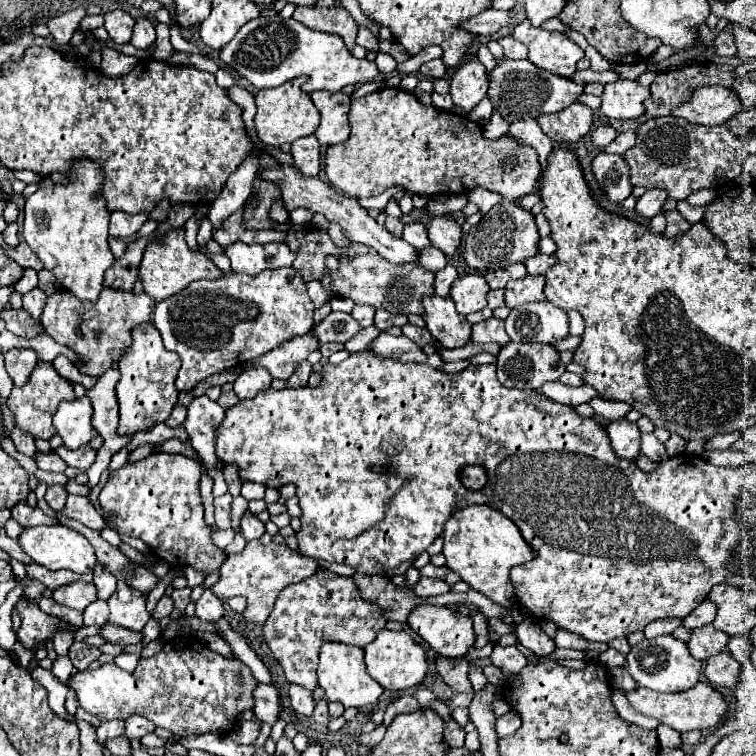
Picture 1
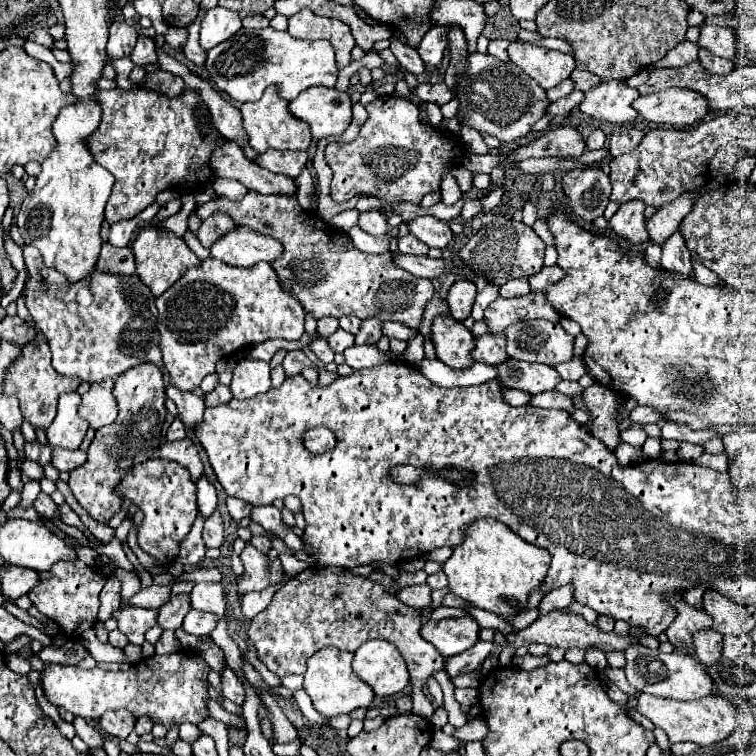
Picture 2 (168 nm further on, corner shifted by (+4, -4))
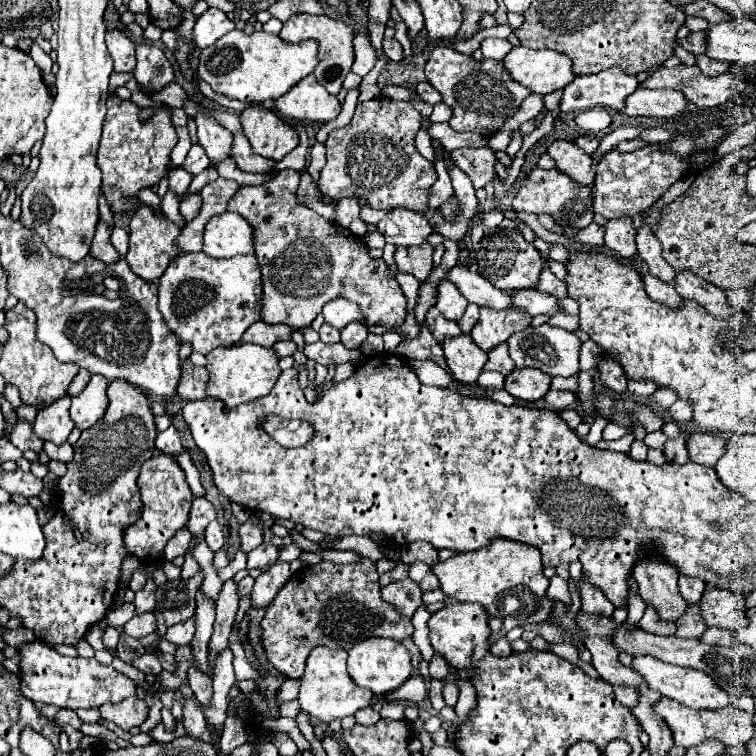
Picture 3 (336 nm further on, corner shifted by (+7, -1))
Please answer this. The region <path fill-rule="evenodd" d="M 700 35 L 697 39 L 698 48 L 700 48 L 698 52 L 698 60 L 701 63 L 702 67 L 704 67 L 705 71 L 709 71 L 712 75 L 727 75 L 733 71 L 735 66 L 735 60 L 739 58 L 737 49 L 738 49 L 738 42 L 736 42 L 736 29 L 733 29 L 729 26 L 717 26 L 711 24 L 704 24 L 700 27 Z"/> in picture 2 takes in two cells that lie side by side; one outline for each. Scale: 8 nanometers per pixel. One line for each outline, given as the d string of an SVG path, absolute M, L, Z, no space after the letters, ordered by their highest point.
M704 24L700 27L697 45L700 50L707 50L712 55L735 61L739 58L736 42L736 29L729 26Z
M705 49L699 50L698 60L705 71L709 71L712 75L727 75L733 71L735 66L735 61L717 57Z

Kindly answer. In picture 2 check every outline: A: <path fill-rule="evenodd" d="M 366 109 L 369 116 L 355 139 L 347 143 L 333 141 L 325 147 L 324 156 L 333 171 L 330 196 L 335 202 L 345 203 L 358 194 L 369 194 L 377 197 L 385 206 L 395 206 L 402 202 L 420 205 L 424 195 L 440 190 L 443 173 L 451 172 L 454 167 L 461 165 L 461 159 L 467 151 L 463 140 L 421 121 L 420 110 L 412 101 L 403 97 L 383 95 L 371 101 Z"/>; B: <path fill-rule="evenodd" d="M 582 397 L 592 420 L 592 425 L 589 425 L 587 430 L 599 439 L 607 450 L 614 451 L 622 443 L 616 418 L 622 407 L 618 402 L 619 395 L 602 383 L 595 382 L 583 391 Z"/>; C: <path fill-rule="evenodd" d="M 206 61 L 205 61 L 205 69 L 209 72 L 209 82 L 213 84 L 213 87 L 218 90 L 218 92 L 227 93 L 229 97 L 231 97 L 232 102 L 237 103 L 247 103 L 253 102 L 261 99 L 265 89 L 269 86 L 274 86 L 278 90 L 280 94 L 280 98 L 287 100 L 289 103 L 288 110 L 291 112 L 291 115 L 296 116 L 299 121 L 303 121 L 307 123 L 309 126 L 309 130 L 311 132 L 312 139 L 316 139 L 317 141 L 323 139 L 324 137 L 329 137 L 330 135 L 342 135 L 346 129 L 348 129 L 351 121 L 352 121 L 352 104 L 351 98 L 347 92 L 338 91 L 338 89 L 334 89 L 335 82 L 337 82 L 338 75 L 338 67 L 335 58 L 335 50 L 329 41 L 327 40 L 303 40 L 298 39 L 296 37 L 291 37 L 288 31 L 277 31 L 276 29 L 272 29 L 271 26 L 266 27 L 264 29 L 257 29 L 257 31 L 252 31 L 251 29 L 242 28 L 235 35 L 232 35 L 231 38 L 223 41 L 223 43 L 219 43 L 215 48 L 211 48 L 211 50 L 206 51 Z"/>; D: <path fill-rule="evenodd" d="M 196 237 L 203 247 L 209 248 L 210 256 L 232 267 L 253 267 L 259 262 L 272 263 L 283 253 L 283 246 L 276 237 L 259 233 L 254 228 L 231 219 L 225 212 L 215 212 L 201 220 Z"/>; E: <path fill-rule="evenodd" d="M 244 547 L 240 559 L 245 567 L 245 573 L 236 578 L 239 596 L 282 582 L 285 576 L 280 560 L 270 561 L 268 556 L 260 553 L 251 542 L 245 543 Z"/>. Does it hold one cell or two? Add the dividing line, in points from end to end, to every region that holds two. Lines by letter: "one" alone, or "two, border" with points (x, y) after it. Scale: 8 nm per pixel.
A: one
B: one
C: two, border (333, 87), (324, 85), (309, 86), (288, 101)
D: two, border (237, 222), (223, 234), (210, 248)
E: one

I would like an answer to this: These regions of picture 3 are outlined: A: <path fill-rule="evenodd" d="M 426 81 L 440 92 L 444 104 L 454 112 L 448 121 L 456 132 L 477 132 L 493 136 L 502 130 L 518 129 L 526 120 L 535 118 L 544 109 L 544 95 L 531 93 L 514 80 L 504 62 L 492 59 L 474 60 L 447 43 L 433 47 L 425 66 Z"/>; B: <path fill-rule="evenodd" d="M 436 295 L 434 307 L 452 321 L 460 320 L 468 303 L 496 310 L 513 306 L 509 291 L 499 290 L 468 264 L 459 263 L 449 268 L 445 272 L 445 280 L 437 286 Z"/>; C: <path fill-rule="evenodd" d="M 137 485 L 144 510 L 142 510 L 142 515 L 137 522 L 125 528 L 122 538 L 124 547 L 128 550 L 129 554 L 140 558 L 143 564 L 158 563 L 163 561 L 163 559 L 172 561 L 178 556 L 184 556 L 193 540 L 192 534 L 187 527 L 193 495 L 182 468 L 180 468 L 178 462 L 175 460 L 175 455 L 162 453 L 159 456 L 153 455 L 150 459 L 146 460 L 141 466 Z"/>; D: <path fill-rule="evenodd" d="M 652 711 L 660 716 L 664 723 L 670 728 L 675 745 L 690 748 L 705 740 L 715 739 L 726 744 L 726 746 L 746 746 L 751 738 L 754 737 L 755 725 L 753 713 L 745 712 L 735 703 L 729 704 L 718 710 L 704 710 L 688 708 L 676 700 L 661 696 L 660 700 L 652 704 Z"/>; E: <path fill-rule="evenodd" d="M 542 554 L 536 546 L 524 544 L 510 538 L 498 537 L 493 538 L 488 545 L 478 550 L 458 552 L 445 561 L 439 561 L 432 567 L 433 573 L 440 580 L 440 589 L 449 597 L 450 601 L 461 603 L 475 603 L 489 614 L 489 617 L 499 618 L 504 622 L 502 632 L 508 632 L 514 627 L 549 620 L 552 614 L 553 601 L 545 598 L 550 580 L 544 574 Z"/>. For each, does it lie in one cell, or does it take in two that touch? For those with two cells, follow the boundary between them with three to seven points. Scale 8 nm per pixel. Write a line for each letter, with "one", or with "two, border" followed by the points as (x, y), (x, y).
A: two, border (530, 92), (523, 100), (519, 109), (500, 128)
B: two, border (445, 279), (450, 280), (469, 302)
C: two, border (186, 527), (182, 527), (163, 548), (164, 558)
D: one
E: one

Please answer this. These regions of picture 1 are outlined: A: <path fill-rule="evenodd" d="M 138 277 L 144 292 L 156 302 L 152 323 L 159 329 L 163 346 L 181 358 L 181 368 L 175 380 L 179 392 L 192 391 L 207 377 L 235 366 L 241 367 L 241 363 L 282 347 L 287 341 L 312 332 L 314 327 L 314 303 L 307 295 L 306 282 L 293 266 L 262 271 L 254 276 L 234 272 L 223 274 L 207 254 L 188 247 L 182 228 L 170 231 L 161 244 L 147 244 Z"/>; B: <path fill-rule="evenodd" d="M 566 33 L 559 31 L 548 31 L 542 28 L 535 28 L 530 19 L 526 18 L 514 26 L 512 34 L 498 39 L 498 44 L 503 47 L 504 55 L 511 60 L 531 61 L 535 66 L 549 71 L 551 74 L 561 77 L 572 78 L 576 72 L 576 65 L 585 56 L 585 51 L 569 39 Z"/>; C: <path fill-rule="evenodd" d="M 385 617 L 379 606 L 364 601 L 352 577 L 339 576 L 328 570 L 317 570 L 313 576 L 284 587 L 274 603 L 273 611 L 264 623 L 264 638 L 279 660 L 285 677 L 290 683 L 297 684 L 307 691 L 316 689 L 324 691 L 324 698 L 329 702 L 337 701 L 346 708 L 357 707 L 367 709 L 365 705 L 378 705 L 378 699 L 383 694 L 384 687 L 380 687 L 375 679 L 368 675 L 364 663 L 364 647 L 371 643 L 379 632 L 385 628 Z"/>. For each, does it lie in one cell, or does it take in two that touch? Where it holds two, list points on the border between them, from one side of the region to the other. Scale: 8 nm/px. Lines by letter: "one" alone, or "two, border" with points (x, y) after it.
A: two, border (223, 276), (214, 279), (200, 278), (194, 280), (175, 294), (156, 304)
B: two, border (511, 34), (527, 48), (528, 58)
C: two, border (363, 648), (334, 640), (325, 642), (319, 648), (318, 665), (315, 672), (318, 688)

